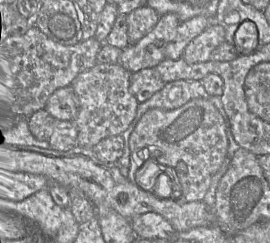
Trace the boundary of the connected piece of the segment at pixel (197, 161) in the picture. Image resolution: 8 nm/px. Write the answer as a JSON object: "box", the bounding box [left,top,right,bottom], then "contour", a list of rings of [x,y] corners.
{"box":[128,98,227,201],"contour":[[[196,98],[174,110],[150,109],[140,118],[129,136],[130,164],[128,178],[136,182],[135,173],[148,160],[174,170],[180,186],[179,199],[203,201],[212,176],[227,157],[226,124],[217,108],[207,99]]]}

